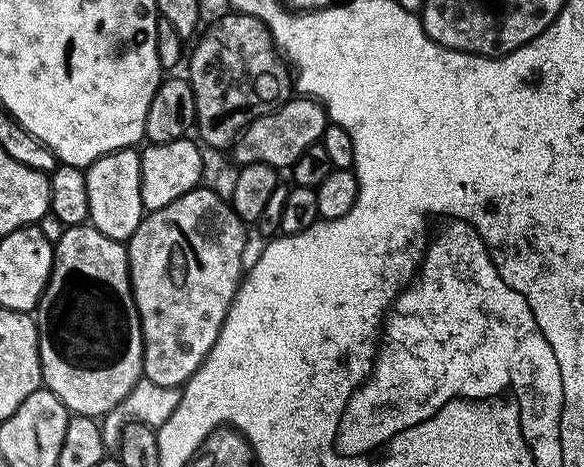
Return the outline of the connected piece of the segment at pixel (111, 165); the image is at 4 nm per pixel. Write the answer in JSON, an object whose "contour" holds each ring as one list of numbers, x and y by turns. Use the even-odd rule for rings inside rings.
{"contour":[[121,148,95,160,85,169,88,182,89,223,113,240,129,241,140,226,144,209,140,198,140,155,134,148]]}

